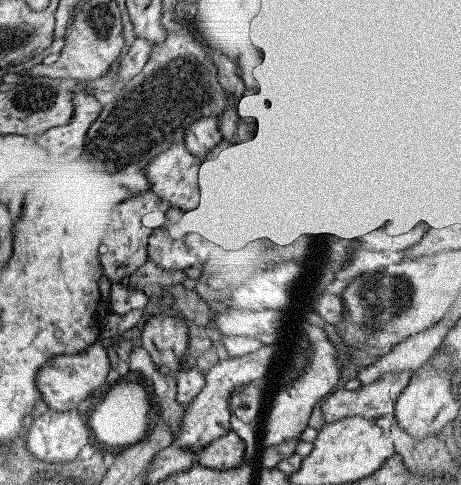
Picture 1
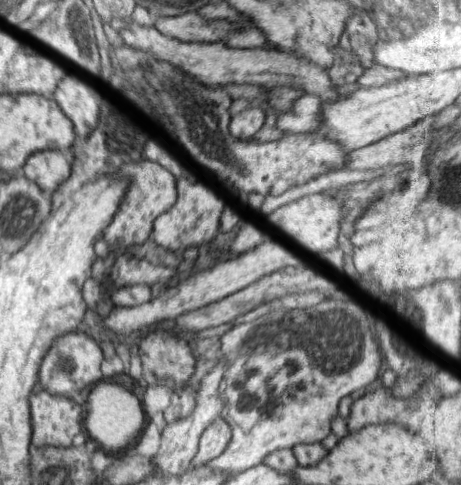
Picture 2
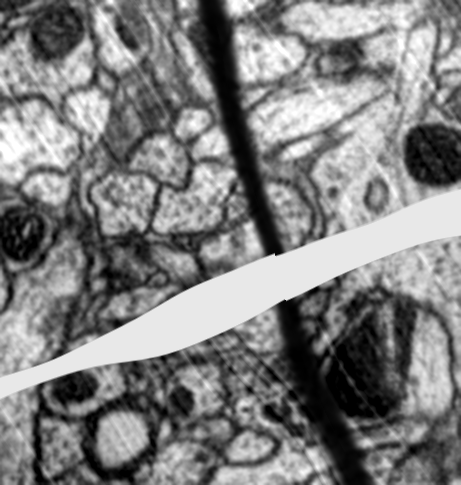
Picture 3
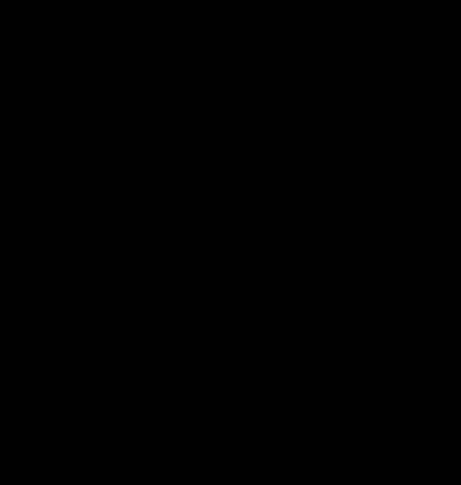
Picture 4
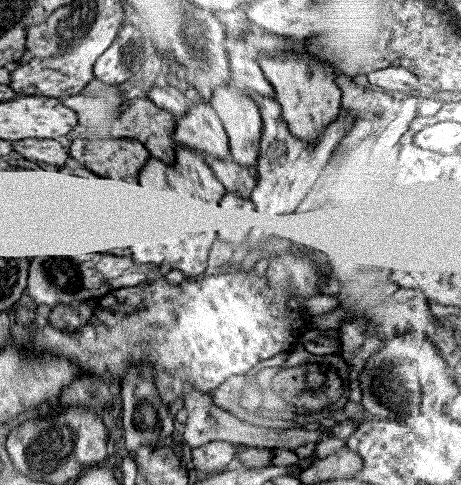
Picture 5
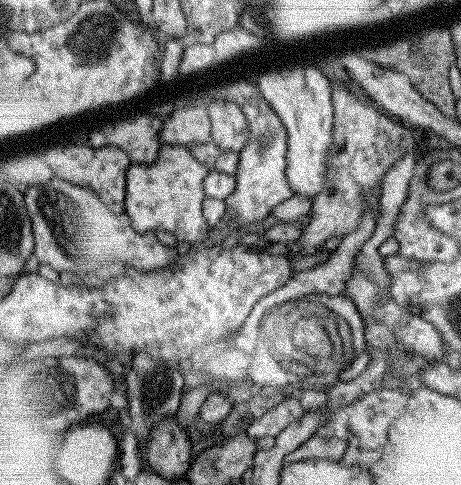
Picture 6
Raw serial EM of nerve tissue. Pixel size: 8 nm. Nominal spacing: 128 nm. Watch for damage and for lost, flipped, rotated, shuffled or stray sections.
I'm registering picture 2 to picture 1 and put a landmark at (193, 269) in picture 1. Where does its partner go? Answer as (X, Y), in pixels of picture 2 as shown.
(200, 249)

